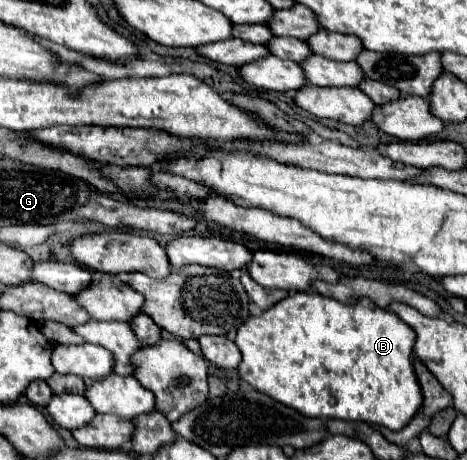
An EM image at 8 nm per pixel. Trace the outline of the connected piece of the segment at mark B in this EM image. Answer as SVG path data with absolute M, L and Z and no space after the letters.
M296 292L262 314L250 316L250 320L238 328L234 340L242 352L238 376L254 390L296 408L304 416L368 422L388 430L400 430L422 406L420 384L412 370L414 336L408 324L390 310L376 308L372 300L360 300L360 304L348 306L316 292Z

